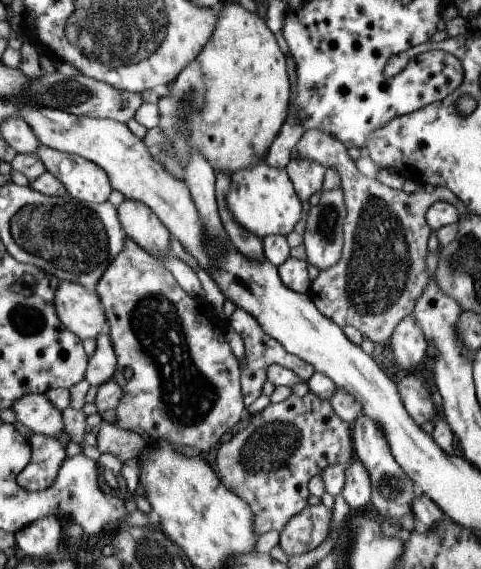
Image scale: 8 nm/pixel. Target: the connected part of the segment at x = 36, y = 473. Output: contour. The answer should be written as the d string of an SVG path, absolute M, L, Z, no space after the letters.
M33 433L28 437L30 459L16 476L17 484L26 491L44 491L49 488L61 463L66 459L64 445L57 439Z

